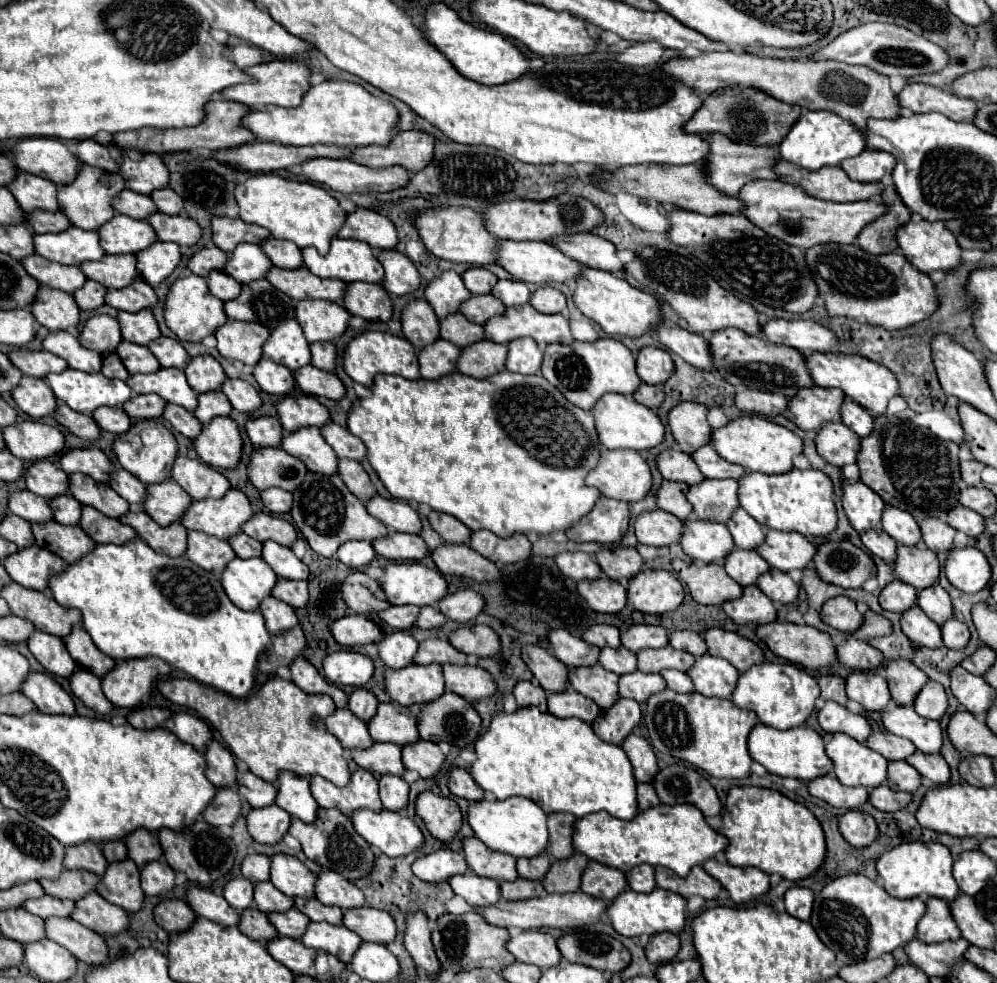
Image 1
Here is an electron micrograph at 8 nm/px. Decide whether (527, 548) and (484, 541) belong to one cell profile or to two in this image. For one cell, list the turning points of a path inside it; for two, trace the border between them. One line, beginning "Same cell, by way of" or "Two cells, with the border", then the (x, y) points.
Same cell, by way of (498, 556)

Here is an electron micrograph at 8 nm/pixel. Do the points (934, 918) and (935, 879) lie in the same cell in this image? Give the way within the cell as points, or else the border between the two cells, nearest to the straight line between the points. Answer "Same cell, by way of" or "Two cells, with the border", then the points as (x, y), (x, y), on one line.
Two cells, with the border (926, 902), (928, 901), (928, 898), (936, 897), (937, 899), (948, 901), (950, 904)

